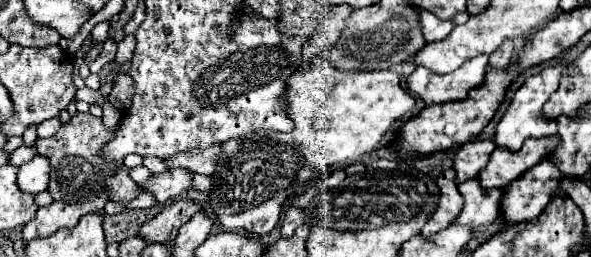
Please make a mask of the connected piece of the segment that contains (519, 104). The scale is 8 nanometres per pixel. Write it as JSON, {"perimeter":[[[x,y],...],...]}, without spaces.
{"perimeter":[[[573,65],[567,67],[547,67],[543,69],[539,75],[531,75],[527,77],[527,81],[515,91],[505,115],[501,117],[501,121],[495,127],[495,139],[493,143],[497,147],[505,147],[505,149],[521,149],[523,141],[529,137],[547,137],[547,135],[557,135],[557,121],[545,121],[541,115],[541,109],[545,105],[545,101],[551,97],[551,93],[555,93],[555,89],[559,87],[559,77],[563,73],[575,73]]]}

